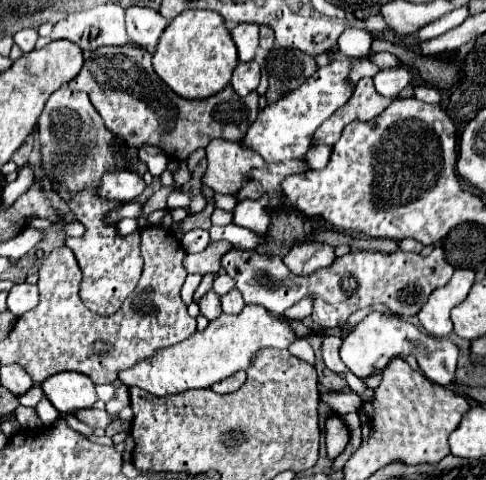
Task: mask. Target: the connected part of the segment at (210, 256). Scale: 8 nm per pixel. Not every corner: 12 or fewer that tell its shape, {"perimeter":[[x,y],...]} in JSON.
{"perimeter":[[211,243],[185,257],[187,273],[217,275],[231,243]]}

